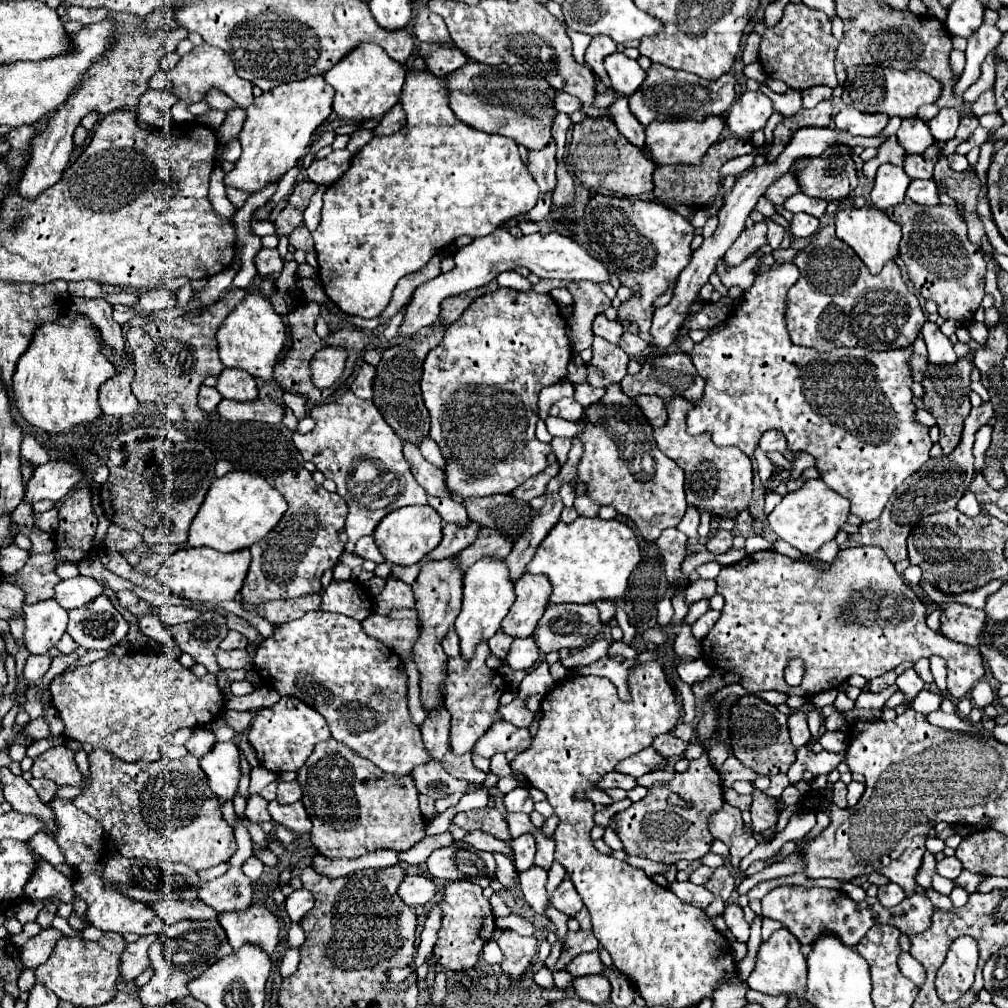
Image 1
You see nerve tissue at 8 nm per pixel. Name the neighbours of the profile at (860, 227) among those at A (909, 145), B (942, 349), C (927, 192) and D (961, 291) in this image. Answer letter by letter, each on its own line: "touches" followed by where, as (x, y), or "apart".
A: apart
B: apart
C: apart
D: touches (900, 229)

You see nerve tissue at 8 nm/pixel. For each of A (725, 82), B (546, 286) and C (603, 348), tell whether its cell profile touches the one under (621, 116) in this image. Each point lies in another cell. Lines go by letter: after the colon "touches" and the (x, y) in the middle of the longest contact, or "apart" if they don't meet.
A: touches (633, 115)
B: apart
C: apart

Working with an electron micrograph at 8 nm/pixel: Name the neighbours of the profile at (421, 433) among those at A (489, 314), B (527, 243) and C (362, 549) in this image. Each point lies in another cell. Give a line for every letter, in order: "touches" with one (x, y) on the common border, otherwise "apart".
A: touches (422, 368)
B: touches (459, 293)
C: apart

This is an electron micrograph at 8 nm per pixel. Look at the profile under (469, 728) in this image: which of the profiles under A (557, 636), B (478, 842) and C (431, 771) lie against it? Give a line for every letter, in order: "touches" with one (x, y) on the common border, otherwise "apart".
A: apart
B: apart
C: apart

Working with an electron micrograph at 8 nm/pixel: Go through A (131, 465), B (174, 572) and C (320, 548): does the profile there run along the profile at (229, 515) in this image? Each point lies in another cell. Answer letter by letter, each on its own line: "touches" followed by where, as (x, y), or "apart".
A: touches (197, 511)
B: touches (217, 550)
C: touches (279, 519)

